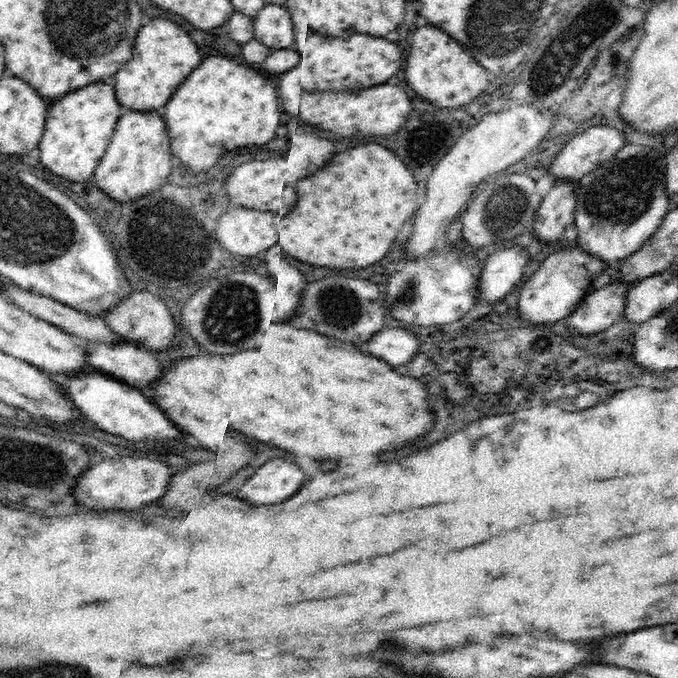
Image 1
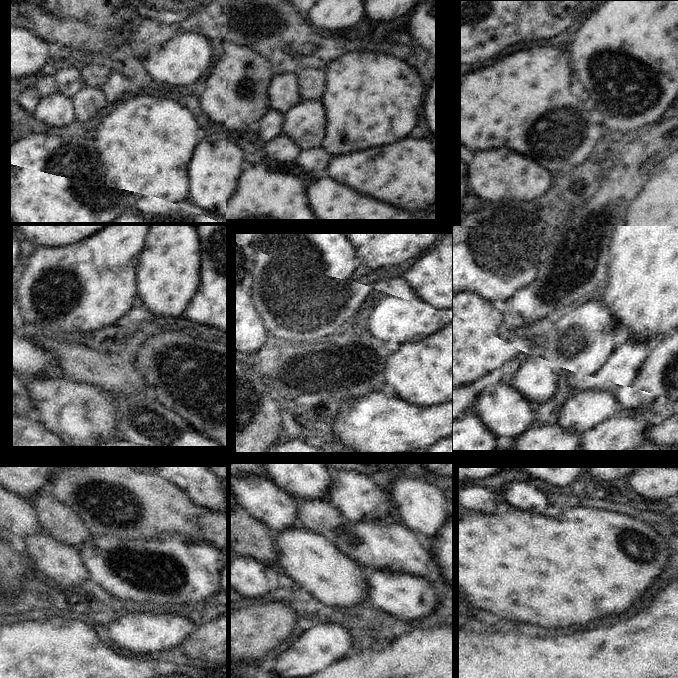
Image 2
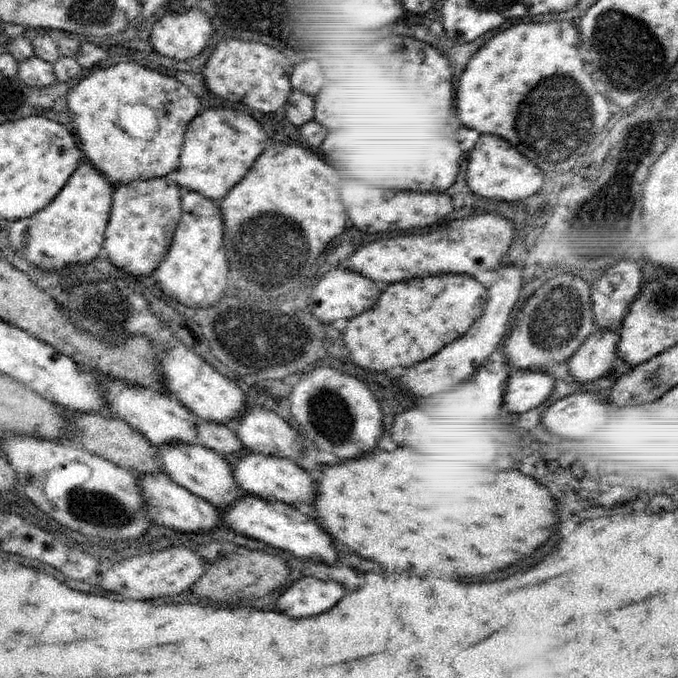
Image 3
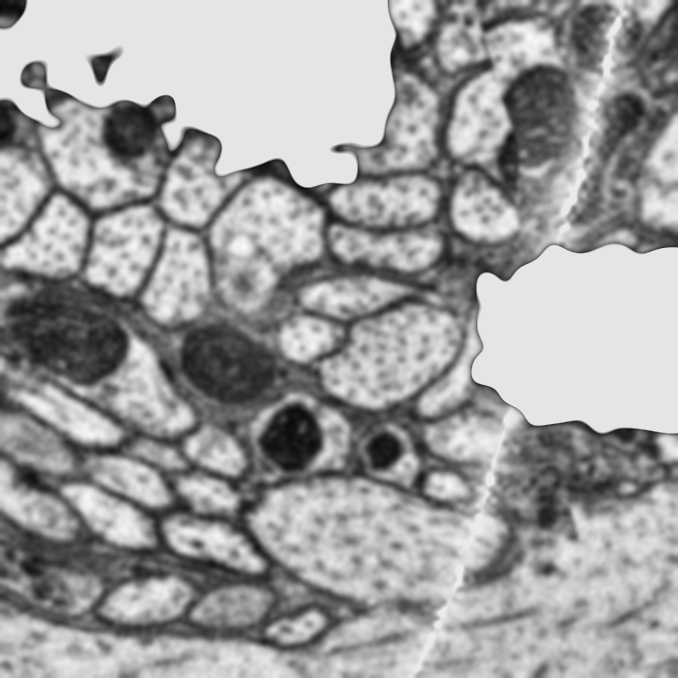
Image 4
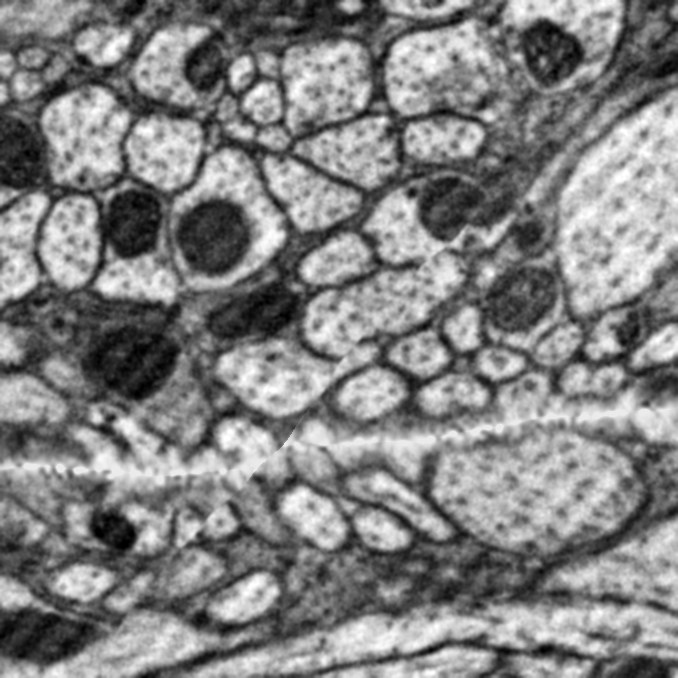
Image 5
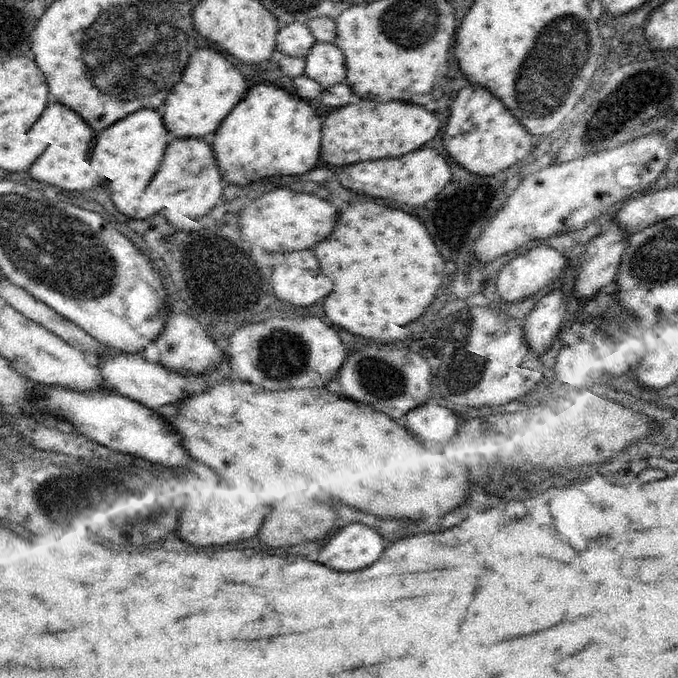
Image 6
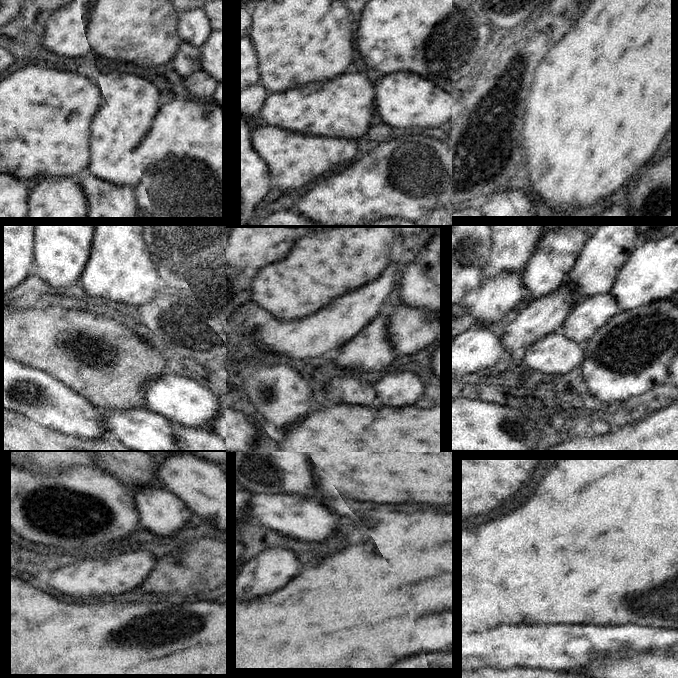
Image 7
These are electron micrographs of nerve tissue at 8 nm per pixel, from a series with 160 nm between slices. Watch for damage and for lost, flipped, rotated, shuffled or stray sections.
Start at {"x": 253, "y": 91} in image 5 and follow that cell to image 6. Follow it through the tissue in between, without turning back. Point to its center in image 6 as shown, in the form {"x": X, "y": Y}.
{"x": 325, "y": 63}

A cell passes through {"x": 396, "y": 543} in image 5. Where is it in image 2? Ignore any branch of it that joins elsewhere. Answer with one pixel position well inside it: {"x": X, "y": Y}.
{"x": 412, "y": 598}

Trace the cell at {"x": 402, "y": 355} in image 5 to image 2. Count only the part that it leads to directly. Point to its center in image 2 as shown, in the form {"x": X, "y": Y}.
{"x": 503, "y": 409}

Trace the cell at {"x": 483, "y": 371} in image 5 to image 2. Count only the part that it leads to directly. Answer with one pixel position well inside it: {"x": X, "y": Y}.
{"x": 584, "y": 410}

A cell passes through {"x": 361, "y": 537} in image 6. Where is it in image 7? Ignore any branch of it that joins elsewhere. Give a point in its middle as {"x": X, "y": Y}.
{"x": 270, "y": 571}

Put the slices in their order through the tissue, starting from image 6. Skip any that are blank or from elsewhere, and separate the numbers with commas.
6, 1, 4, 3, 7, 2, 5

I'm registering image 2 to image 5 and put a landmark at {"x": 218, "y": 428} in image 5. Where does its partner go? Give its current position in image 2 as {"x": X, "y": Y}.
{"x": 300, "y": 481}

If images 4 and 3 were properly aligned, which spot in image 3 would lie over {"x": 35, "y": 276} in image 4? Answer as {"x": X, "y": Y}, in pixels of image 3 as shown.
{"x": 58, "y": 242}

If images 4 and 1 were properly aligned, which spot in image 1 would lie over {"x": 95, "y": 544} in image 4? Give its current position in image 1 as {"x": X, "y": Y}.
{"x": 46, "y": 432}

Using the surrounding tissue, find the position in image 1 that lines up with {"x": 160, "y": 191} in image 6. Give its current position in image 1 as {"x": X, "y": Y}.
{"x": 121, "y": 155}

